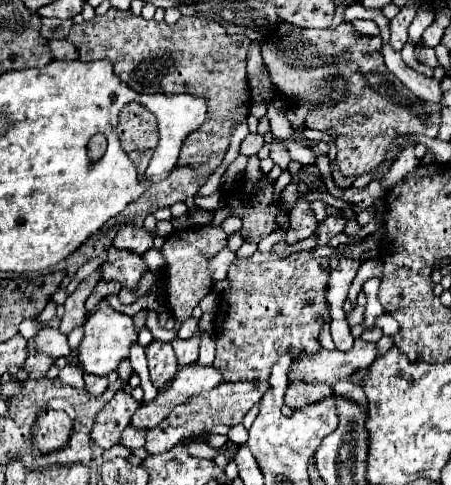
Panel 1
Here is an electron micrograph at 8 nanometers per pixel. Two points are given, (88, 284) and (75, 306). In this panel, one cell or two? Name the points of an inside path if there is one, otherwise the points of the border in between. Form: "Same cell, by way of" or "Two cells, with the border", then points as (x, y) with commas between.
Same cell, by way of (80, 295)

